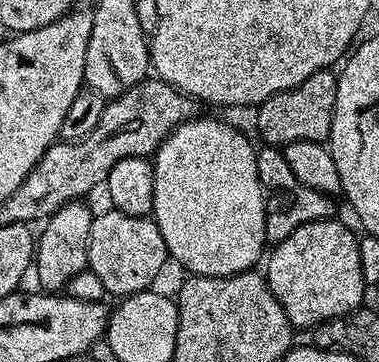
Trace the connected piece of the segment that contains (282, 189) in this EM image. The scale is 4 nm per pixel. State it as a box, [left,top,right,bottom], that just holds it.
[255,147,335,242]

